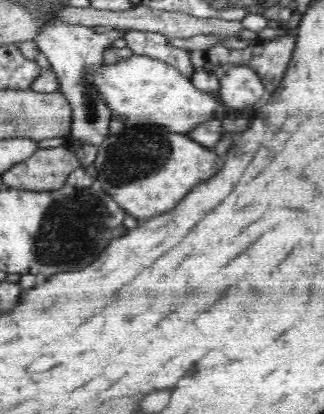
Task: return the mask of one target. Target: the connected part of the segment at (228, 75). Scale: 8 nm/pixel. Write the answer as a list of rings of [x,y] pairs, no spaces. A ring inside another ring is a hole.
[[[220,66],[214,71],[214,76],[220,80],[220,102],[226,113],[252,111],[268,95],[262,81],[254,69],[244,66]]]

